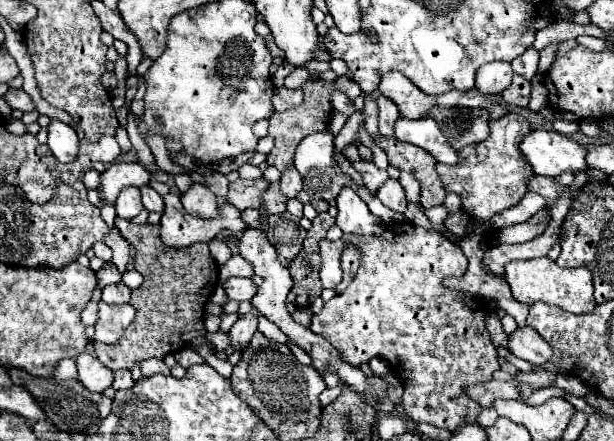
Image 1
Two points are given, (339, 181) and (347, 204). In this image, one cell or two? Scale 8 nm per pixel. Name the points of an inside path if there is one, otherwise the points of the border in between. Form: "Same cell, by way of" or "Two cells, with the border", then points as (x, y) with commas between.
Two cells, with the border (336, 199), (340, 195), (342, 188), (352, 188), (361, 200), (366, 202), (369, 210), (375, 216), (381, 218), (386, 225)

